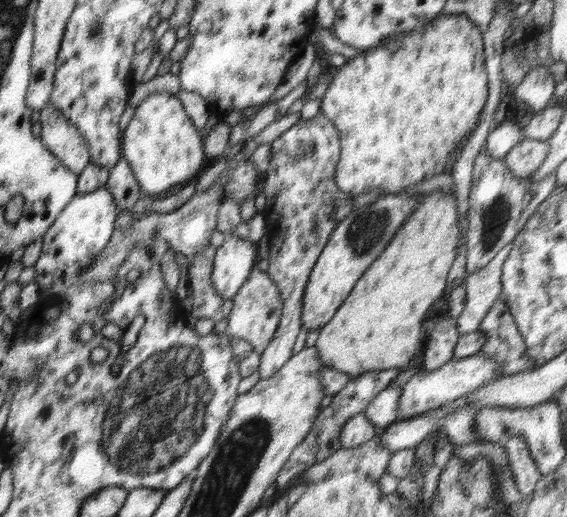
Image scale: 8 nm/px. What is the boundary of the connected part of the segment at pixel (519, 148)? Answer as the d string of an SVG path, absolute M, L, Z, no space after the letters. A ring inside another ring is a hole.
M548 139L521 140L502 158L502 161L515 180L526 179L544 163L549 149Z

